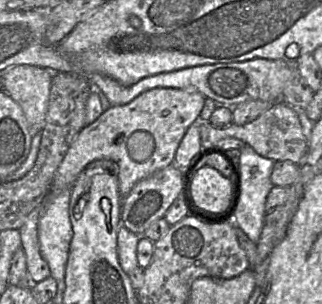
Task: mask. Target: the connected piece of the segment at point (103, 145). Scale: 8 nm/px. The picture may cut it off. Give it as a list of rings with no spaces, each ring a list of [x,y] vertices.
[[[154,88],[126,105],[110,107],[93,123],[85,126],[73,140],[53,176],[51,195],[71,188],[89,163],[108,159],[119,167],[119,192],[124,198],[140,180],[174,165],[177,148],[188,128],[199,122],[205,100],[206,97],[197,90]]]

